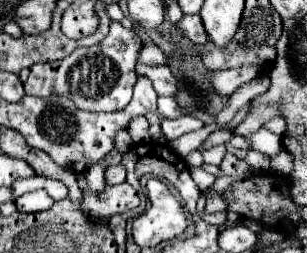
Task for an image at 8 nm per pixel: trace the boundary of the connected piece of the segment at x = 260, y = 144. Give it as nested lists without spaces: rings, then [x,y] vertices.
[[[266,128],[256,130],[254,134],[246,136],[246,140],[250,142],[250,148],[252,148],[252,150],[258,150],[258,152],[268,154],[268,156],[274,156],[274,154],[278,154],[278,152],[284,152],[282,136],[276,136],[276,134],[272,134],[272,132],[268,132]]]

